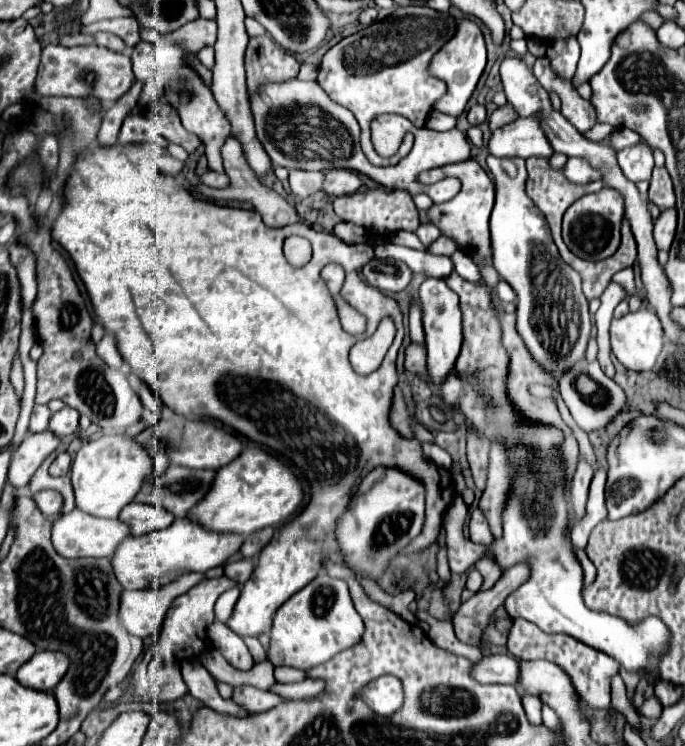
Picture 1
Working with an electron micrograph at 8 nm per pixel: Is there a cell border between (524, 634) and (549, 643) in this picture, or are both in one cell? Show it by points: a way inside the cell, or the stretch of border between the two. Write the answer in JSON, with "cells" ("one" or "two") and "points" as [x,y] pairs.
{"cells":"one","points":[[535,638]]}

